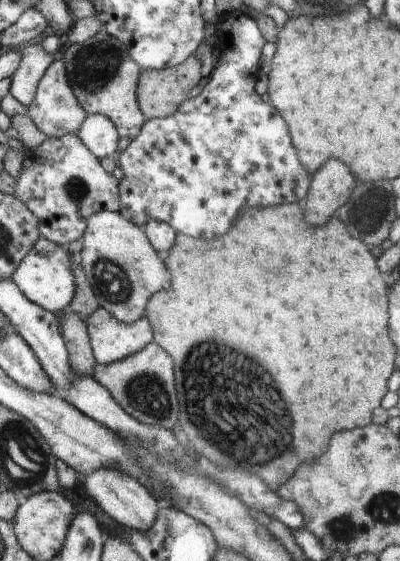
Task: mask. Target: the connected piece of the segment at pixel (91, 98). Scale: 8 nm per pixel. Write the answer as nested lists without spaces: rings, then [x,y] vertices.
[[[100,30],[88,40],[68,46],[63,60],[69,84],[88,115],[103,114],[113,121],[122,138],[136,138],[147,121],[137,101],[137,84],[143,69],[129,55],[125,44]]]

